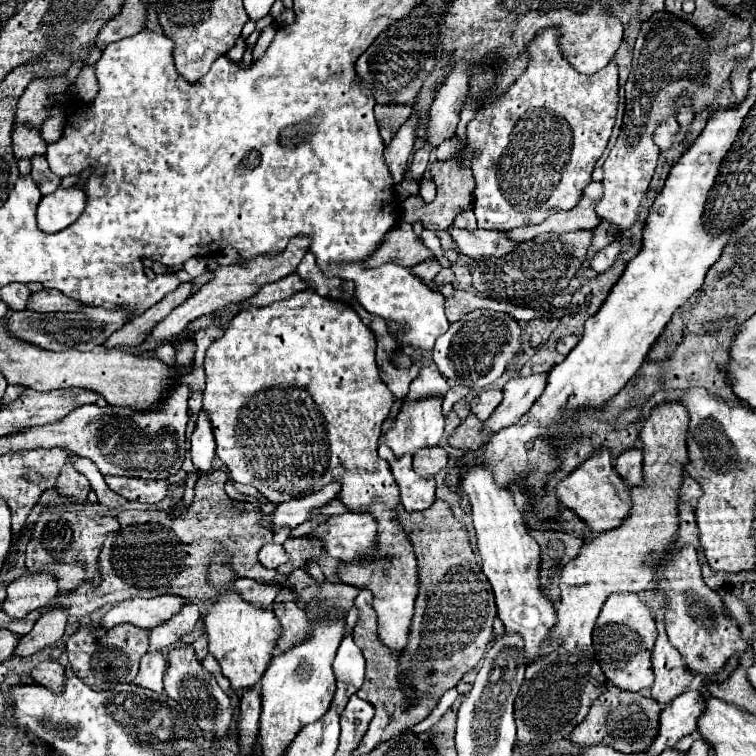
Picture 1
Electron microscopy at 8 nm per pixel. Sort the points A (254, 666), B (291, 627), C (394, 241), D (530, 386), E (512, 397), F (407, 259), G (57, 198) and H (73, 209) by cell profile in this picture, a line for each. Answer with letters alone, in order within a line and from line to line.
A
B
C F
D E
G H

